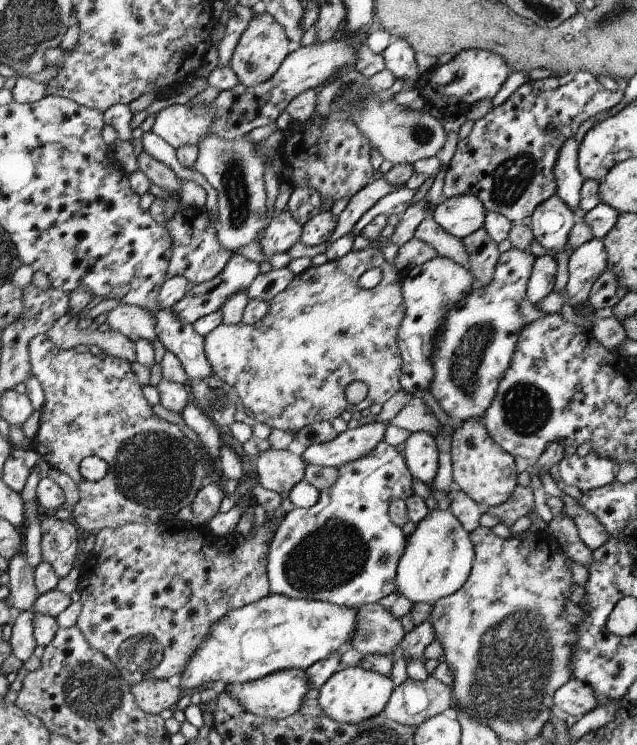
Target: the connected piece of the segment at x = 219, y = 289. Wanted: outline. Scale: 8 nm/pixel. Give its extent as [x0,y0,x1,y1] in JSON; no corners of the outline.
[171,253,260,324]

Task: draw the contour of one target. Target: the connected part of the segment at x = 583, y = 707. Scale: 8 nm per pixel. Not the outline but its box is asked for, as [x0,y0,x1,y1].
[553,678,599,717]

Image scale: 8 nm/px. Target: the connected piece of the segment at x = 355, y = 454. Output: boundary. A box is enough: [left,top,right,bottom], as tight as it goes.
[302,421,386,468]

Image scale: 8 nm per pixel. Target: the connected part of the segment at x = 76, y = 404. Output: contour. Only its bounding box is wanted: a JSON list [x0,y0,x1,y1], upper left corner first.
[29,333,206,534]

